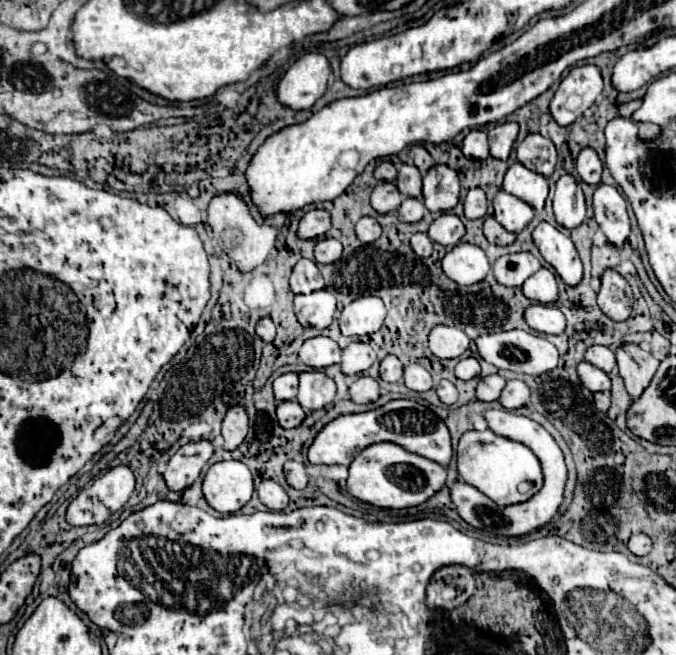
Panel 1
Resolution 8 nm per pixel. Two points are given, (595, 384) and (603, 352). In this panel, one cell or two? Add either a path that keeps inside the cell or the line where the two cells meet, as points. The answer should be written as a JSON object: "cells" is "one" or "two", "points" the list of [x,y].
{"cells":"two","points":[[584,361],[590,362],[593,366],[597,366],[597,368],[610,375]]}

